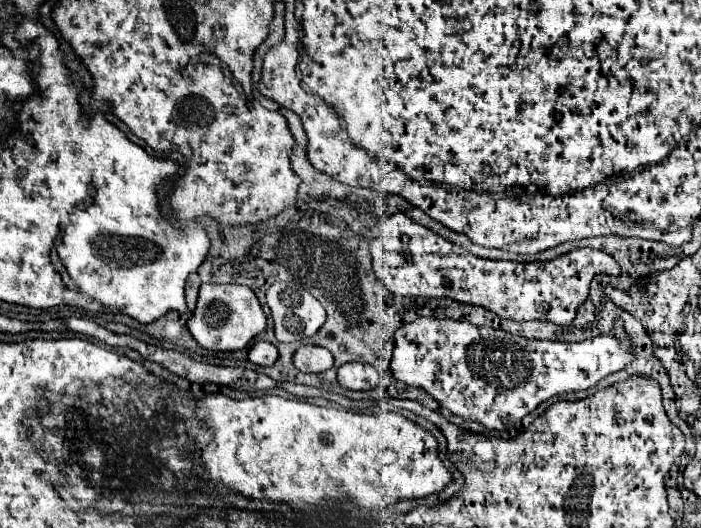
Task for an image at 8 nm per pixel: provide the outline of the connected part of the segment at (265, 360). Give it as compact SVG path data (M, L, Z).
M267 341L255 343L249 351L249 361L255 365L261 365L261 367L271 367L277 361L277 357L279 357L277 347L273 343L267 343Z

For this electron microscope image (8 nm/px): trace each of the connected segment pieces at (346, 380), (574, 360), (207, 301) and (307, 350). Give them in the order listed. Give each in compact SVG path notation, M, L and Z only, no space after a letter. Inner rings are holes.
M345 363L337 371L337 379L343 389L371 391L379 383L379 373L375 371L375 367L365 363Z
M421 317L395 331L391 371L397 381L427 391L453 415L475 421L485 429L503 431L553 395L591 389L633 361L631 349L625 349L611 335L567 345L525 339L491 327L475 327L467 321Z
M201 285L197 309L187 321L193 339L211 351L239 351L255 335L265 331L267 319L255 293L245 285Z
M301 345L293 355L293 363L303 373L323 373L333 367L333 355L325 347Z

